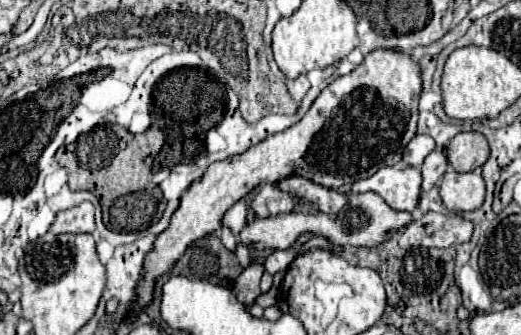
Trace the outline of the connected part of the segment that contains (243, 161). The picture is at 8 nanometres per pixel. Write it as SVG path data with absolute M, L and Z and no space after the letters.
M377 48L371 50L365 60L347 76L335 78L313 102L309 112L291 128L277 132L263 142L251 146L245 154L229 156L223 162L215 162L207 168L205 176L195 182L181 198L179 210L173 214L171 224L165 232L161 232L155 240L153 250L145 258L145 276L137 286L137 302L131 304L131 312L139 312L143 306L147 306L153 298L153 284L155 280L173 268L173 264L183 256L185 248L211 232L215 232L221 226L223 214L241 198L245 198L253 188L261 184L277 184L283 178L303 176L315 184L327 186L327 188L349 188L353 182L373 176L383 166L399 164L403 158L403 150L407 142L417 132L417 102L421 96L423 84L421 84L421 66L419 60L411 56L411 52L403 52L397 48Z

